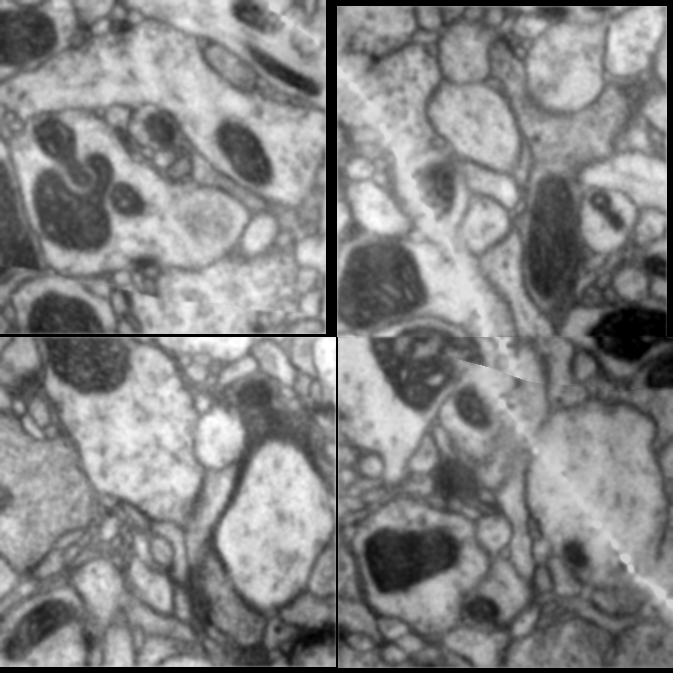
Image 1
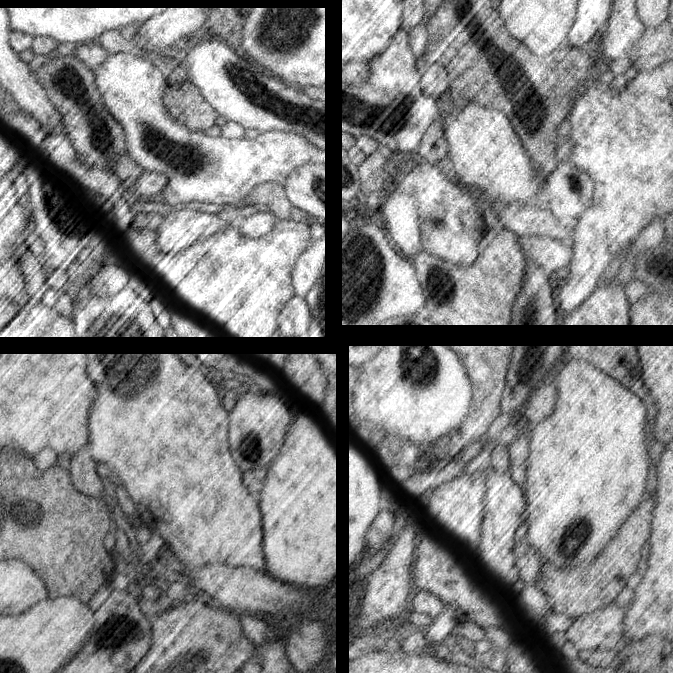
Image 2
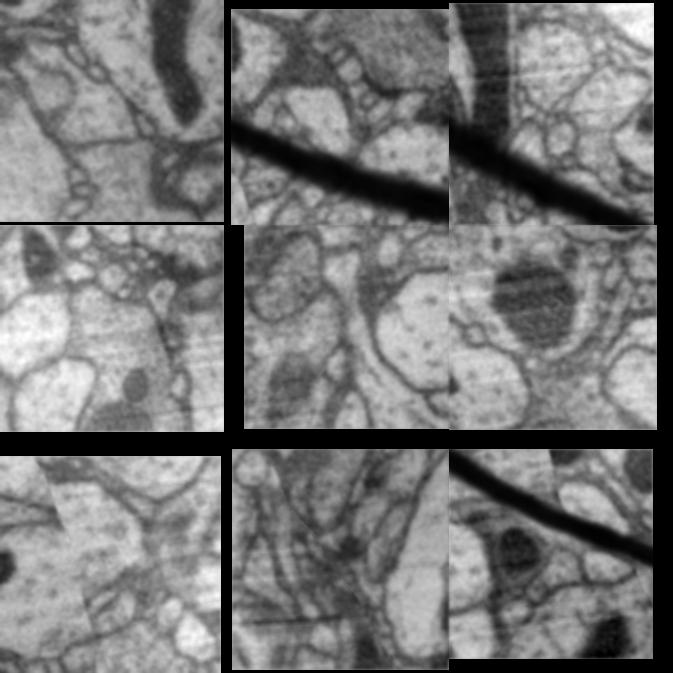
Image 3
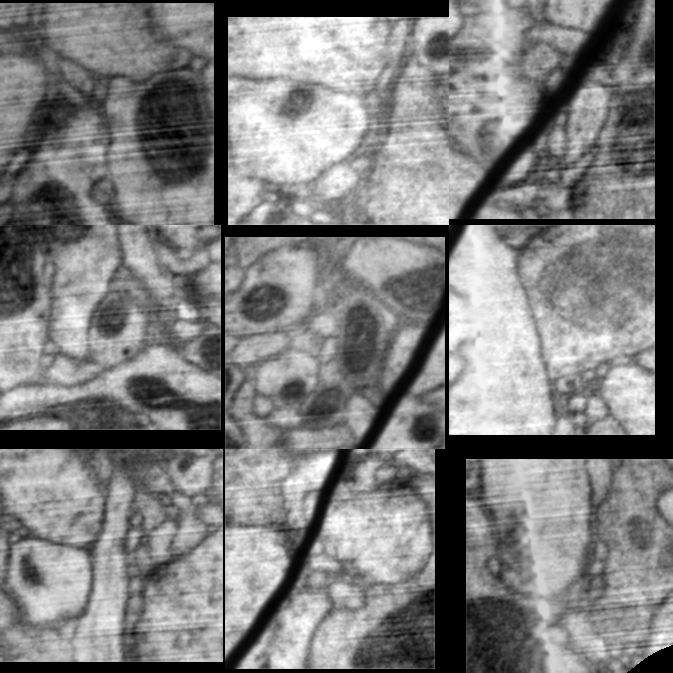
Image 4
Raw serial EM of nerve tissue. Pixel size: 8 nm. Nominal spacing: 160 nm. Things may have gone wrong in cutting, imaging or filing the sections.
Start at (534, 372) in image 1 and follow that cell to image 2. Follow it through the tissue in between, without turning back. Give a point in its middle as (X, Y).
(471, 303)

